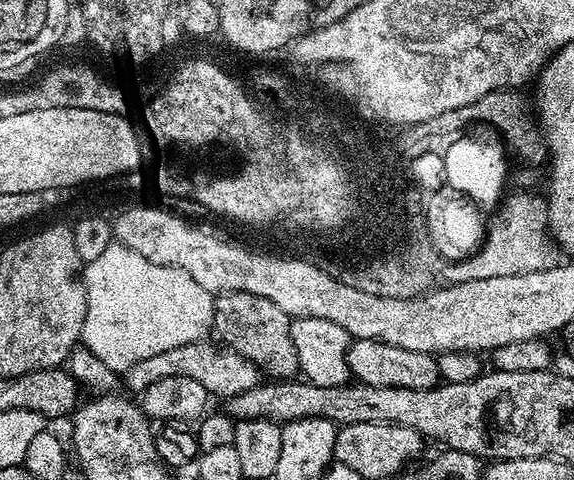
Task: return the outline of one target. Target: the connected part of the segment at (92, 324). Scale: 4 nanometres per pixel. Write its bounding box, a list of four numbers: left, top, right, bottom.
[82,241,215,373]

